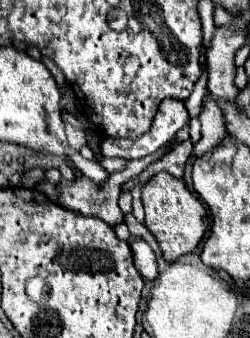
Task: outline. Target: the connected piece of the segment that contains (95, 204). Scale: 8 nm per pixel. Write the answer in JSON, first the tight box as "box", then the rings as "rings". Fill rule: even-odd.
{"box":[56,147,166,227],"rings":[[[162,147],[162,151],[158,151],[158,153],[150,155],[150,157],[142,157],[142,159],[138,159],[138,161],[130,161],[124,171],[112,173],[104,185],[96,185],[96,183],[92,183],[92,181],[86,179],[86,177],[76,179],[76,181],[74,181],[72,185],[68,185],[68,187],[58,185],[58,187],[56,187],[56,199],[58,199],[58,203],[60,203],[62,207],[66,207],[66,209],[70,209],[70,211],[74,211],[74,213],[78,213],[78,215],[98,218],[106,221],[110,227],[116,227],[116,225],[124,223],[124,213],[118,209],[120,187],[122,187],[126,181],[132,181],[136,175],[140,175],[152,161],[160,159],[164,153],[166,153],[166,147]]]}

